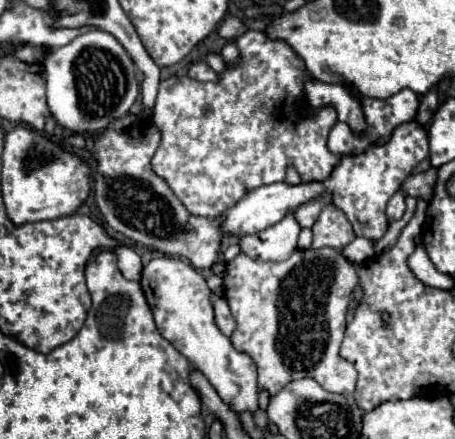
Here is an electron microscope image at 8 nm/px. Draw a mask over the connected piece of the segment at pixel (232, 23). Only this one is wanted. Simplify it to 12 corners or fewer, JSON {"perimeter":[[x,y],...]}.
{"perimeter":[[228,17],[220,27],[220,37],[232,39],[246,27],[236,17]]}

